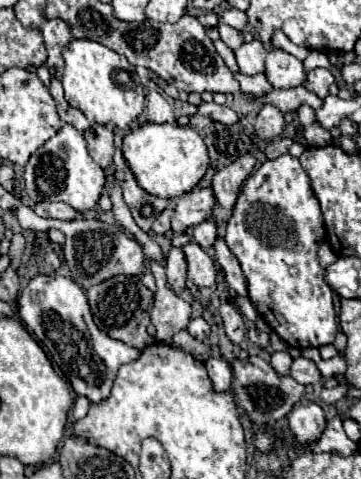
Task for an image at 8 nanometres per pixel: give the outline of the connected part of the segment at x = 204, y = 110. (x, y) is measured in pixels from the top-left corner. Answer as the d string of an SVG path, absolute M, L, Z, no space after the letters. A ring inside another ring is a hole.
M200 103L198 105L198 115L210 117L212 121L224 123L224 125L234 125L238 123L238 115L232 107L228 105L216 105L216 103Z

